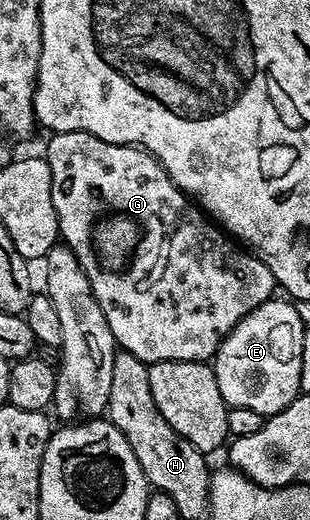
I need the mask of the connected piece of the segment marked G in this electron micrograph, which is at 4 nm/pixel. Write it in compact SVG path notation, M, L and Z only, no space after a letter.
M59 131L50 139L53 140L50 141L49 148L43 151L43 158L49 162L51 169L51 201L57 214L57 229L64 246L70 247L79 265L83 265L83 273L87 273L87 281L91 281L91 293L95 293L95 301L99 301L99 309L103 309L103 317L107 317L107 325L111 325L111 333L120 350L139 357L139 361L146 365L159 361L203 363L212 360L227 333L231 333L231 329L235 329L235 325L239 325L239 321L243 321L243 317L247 317L251 309L274 298L277 282L271 269L267 269L267 265L263 265L263 261L259 261L256 255L238 246L200 207L190 202L173 184L154 155L136 145L115 145L99 141L99 137L86 131Z

